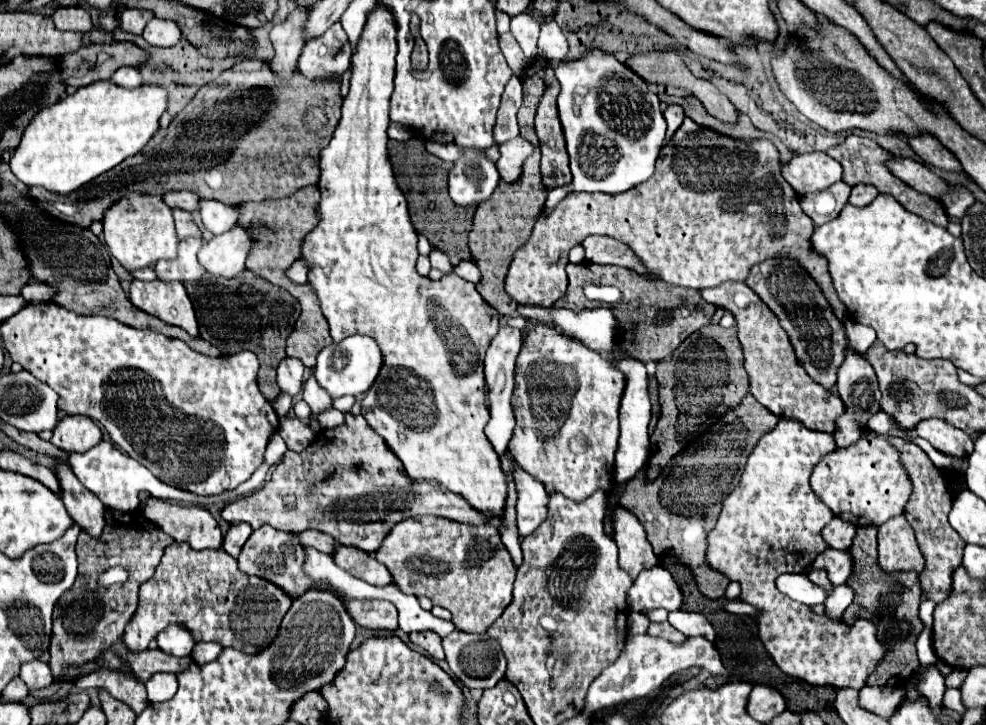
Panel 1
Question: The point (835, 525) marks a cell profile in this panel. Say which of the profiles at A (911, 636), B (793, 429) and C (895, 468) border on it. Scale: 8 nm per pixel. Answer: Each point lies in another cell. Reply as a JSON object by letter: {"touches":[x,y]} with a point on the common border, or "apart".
{"A":{"touches":[853,538]},"B":{"touches":[822,529]},"C":{"touches":[846,521]}}

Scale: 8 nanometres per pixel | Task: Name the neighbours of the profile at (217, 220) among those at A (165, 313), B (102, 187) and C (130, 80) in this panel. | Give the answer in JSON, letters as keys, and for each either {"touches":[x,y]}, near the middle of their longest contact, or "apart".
{"A":"apart","B":{"touches":[218,200]},"C":"apart"}

